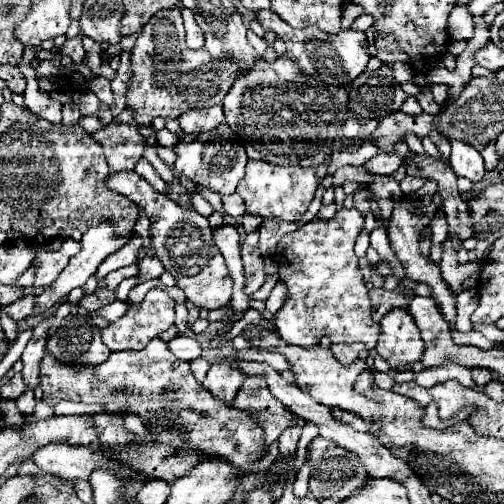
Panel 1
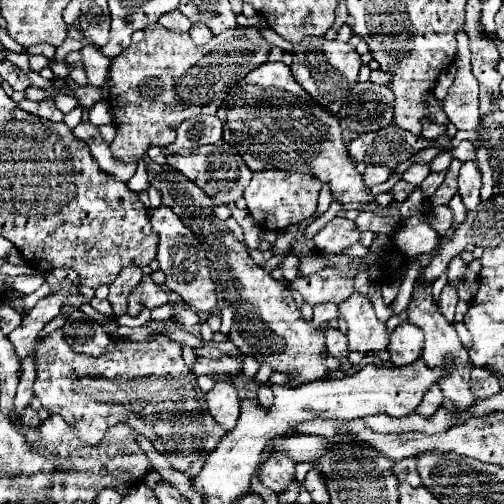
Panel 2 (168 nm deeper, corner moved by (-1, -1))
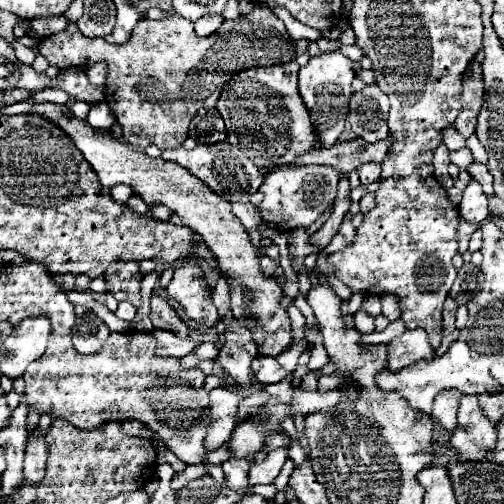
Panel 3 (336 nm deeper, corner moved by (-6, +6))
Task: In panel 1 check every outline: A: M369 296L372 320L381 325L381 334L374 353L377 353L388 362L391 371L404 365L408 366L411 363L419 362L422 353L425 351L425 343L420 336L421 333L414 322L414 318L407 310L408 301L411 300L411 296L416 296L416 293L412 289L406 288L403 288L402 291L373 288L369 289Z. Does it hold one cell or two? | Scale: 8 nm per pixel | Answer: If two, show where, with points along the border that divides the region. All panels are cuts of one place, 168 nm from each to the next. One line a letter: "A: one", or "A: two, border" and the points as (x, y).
A: two, border (406, 309), (394, 307), (379, 323)

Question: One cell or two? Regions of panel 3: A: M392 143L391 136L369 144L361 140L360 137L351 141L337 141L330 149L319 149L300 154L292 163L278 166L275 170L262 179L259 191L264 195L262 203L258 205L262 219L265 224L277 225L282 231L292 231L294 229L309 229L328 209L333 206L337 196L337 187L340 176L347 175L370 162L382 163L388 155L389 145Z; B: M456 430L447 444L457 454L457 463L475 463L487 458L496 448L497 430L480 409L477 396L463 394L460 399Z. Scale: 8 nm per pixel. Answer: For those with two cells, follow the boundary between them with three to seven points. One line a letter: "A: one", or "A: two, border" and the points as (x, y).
A: two, border (288, 165), (301, 167), (308, 164), (326, 164), (336, 168), (342, 174)
B: one

